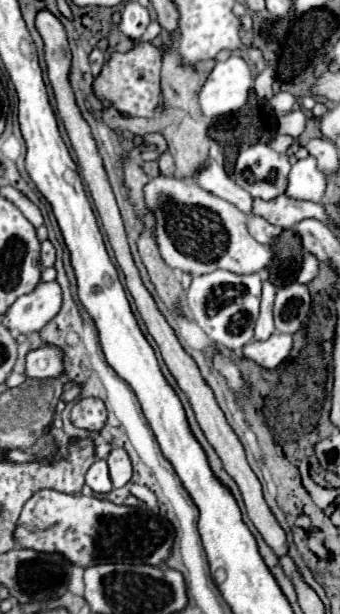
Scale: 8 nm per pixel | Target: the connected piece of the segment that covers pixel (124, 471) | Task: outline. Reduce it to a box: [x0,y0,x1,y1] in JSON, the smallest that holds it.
[107,449,131,487]

